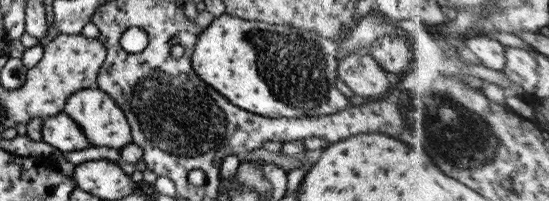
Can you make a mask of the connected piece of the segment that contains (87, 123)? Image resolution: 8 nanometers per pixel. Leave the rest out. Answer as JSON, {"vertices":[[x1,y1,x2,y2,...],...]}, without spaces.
{"vertices":[[96,86,84,88,70,94,65,100,62,113,66,114,78,124,83,136,86,136,90,146,106,146,106,148,122,148,126,144,132,143,129,124,122,110,114,104,114,100,107,96,106,92,98,90]]}

